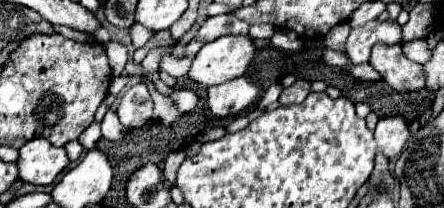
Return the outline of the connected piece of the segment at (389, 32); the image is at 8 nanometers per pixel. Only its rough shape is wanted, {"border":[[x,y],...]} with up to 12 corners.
{"border":[[394,21],[366,23],[350,31],[346,53],[352,63],[366,63],[376,43],[400,43]]}

